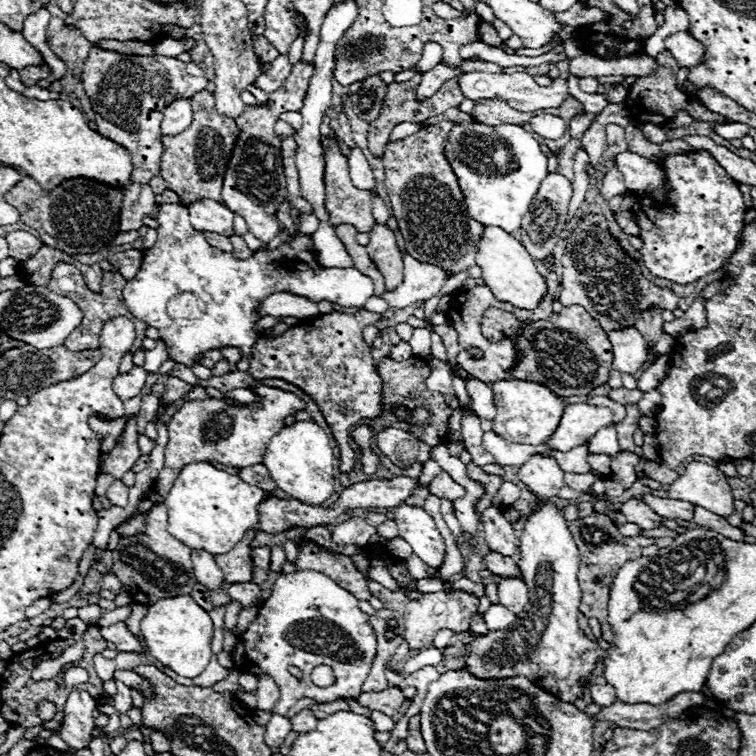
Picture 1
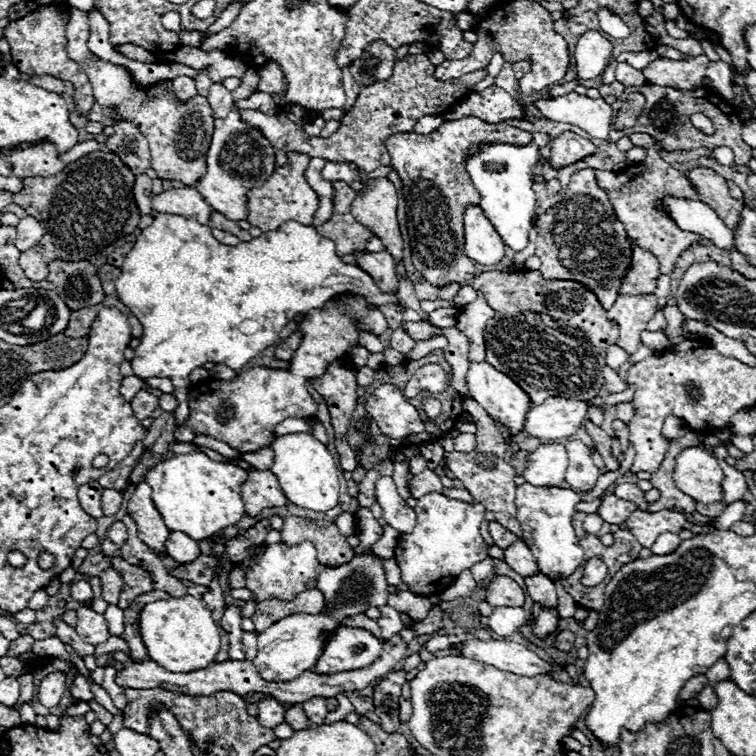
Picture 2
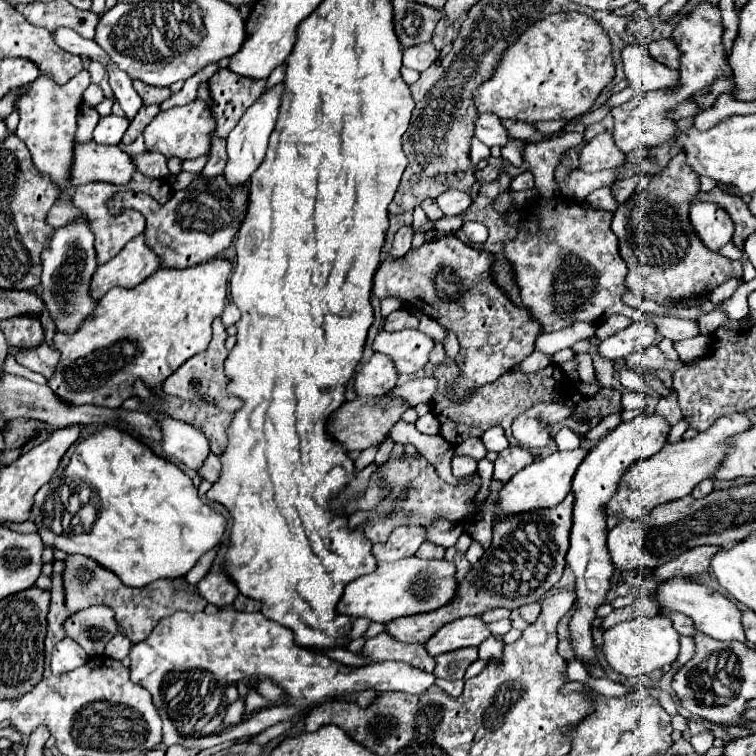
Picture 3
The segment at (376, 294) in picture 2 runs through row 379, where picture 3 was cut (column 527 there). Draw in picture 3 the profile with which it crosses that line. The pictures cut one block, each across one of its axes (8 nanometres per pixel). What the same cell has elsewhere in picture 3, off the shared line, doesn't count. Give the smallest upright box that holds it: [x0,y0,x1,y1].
[474,114,534,190]

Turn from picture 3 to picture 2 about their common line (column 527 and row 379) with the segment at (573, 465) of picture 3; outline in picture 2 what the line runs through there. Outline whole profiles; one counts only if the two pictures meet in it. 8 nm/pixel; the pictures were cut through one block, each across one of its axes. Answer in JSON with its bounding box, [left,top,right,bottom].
[466,362,532,436]

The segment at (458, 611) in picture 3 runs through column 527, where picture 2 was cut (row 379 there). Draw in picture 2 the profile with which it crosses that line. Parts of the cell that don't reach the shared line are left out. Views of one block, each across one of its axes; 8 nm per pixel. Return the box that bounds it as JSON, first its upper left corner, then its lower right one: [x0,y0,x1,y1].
[470,270,618,406]

